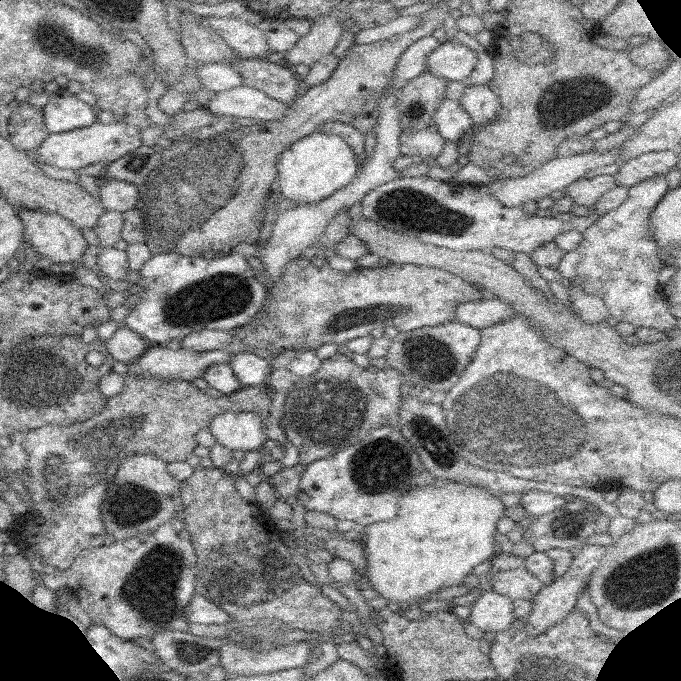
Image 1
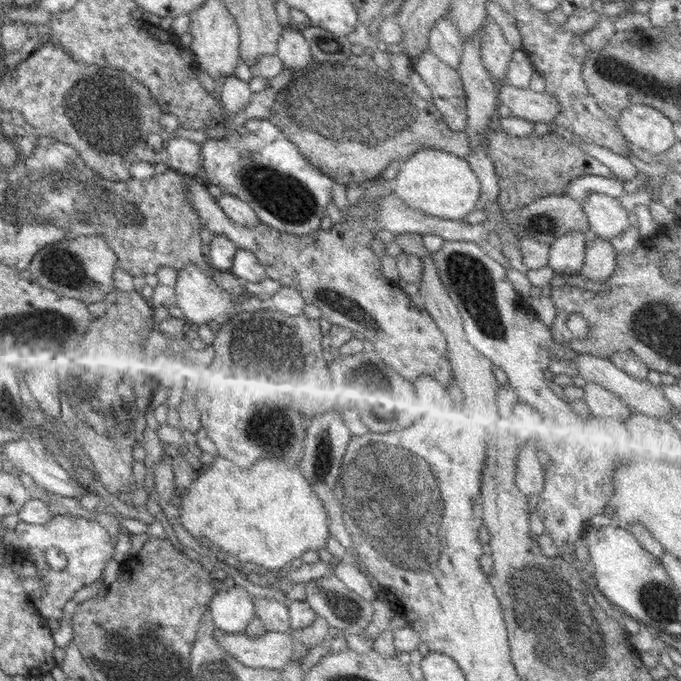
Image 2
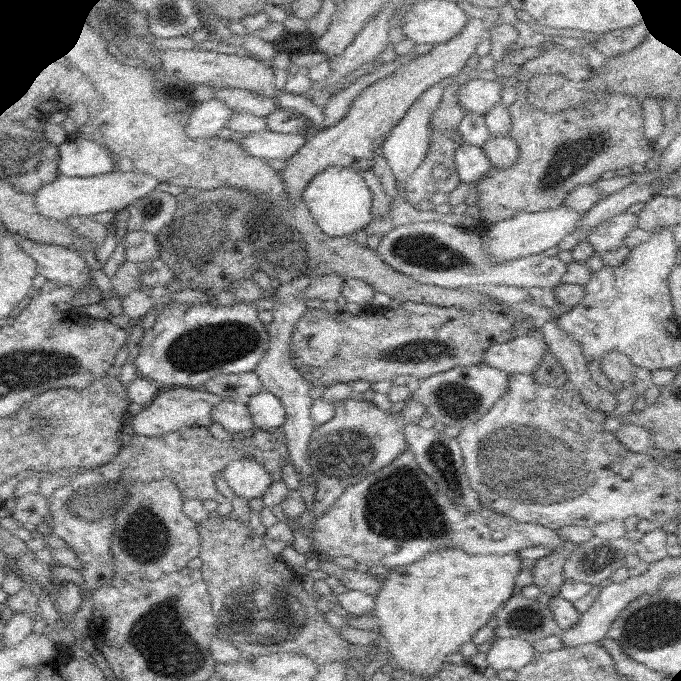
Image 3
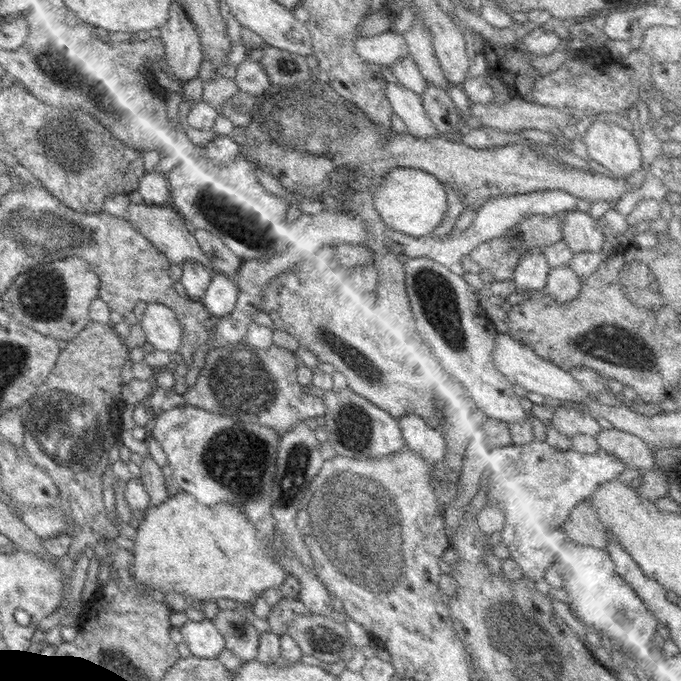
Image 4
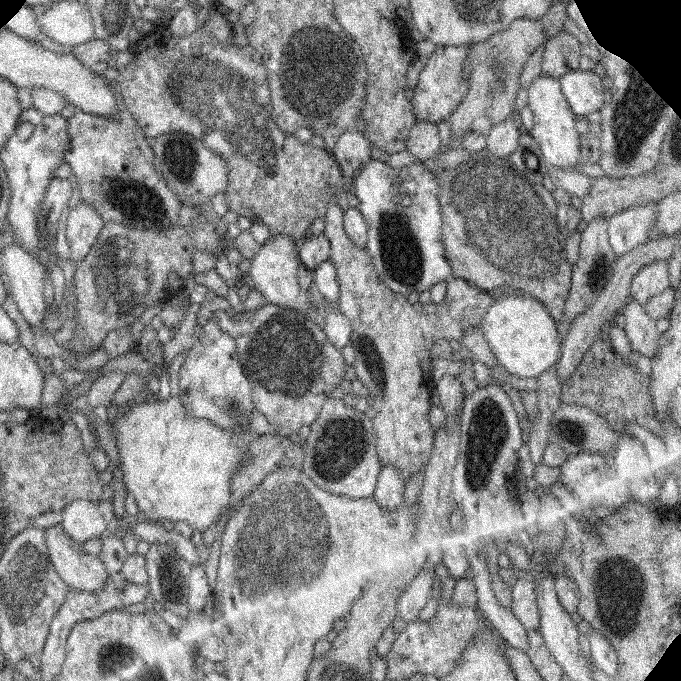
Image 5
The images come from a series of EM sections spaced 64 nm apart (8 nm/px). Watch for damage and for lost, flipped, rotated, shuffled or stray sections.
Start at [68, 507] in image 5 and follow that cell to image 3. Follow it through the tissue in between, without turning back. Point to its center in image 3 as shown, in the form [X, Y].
[507, 654]

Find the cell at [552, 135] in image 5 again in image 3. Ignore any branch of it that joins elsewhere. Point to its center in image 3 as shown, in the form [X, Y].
[68, 196]

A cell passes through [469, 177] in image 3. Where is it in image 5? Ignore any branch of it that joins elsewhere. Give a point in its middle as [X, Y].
[579, 472]

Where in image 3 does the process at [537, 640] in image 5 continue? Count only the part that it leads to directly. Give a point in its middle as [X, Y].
[662, 212]

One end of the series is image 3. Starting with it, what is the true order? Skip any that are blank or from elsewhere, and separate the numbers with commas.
3, 4, 1, 2, 5

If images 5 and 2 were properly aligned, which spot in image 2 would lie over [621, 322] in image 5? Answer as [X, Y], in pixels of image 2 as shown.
[501, 111]

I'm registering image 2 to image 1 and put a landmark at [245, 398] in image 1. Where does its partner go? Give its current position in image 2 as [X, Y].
[223, 282]

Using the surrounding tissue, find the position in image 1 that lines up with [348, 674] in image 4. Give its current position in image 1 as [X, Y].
[617, 526]

